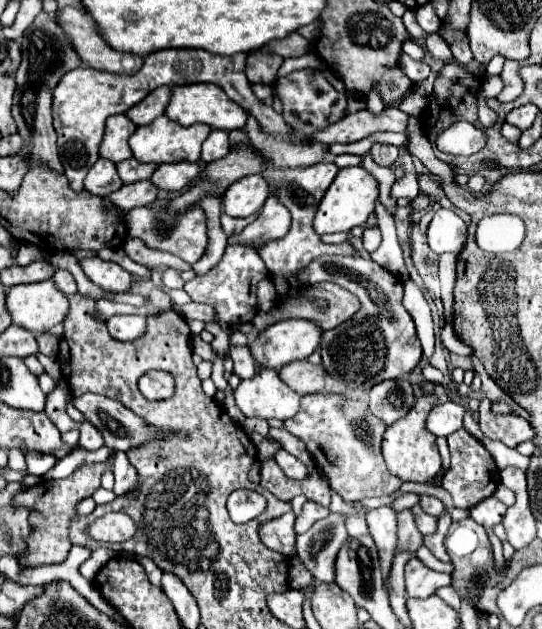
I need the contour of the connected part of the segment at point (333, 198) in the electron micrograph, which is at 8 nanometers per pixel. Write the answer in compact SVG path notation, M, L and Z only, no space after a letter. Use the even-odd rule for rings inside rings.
M344 167L328 187L324 199L320 201L320 207L314 217L314 229L316 233L336 233L336 231L350 231L352 227L360 225L364 227L368 217L376 211L376 199L378 199L378 181L374 175L370 175L366 169L358 167Z

